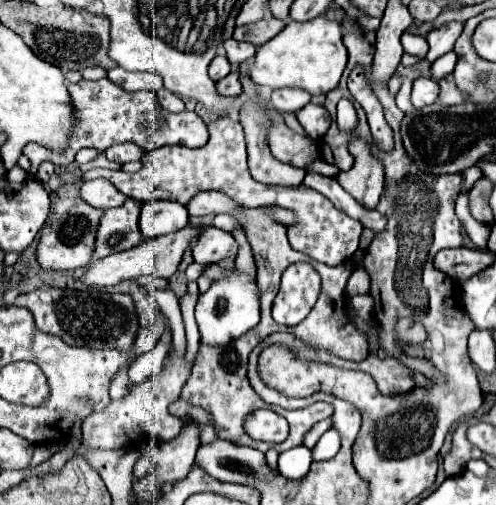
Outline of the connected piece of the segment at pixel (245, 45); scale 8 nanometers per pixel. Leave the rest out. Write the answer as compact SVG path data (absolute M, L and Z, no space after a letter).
M225 40L225 50L227 50L227 60L231 62L233 68L237 68L241 62L249 60L255 56L255 46L249 42L237 42L237 40Z

